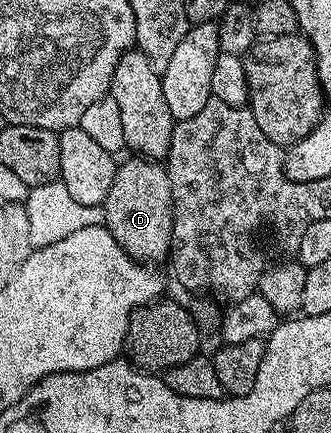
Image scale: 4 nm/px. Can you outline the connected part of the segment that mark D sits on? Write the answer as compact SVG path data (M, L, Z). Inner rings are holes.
M129 156L129 159L127 159L126 162L122 161L115 172L115 180L111 180L111 192L107 192L103 205L105 207L104 227L111 232L111 236L115 236L115 240L119 244L119 248L123 248L123 252L127 252L135 261L142 264L154 264L153 262L161 262L164 258L166 261L166 259L170 257L171 247L173 245L173 201L171 200L171 180L167 176L164 165L162 165L160 161L140 156Z

